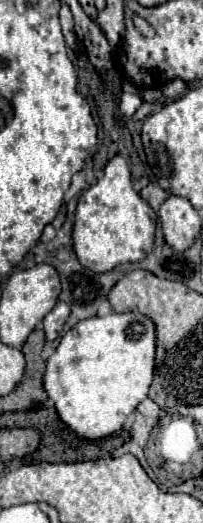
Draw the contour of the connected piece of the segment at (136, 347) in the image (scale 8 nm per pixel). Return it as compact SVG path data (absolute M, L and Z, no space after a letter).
M114 312L104 318L94 316L70 328L62 336L54 354L46 360L46 372L44 372L44 390L48 398L54 400L54 408L60 420L66 426L70 426L72 432L88 440L106 438L114 432L120 432L124 420L136 410L140 400L148 396L148 388L154 376L154 348L156 348L154 324L148 316L138 312L126 312L126 314Z

